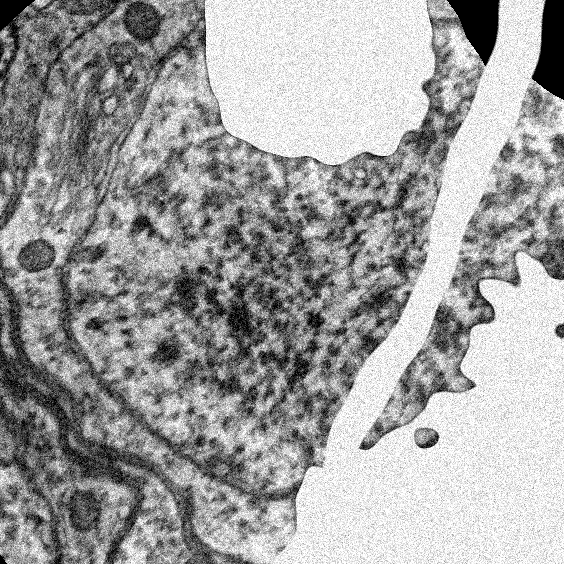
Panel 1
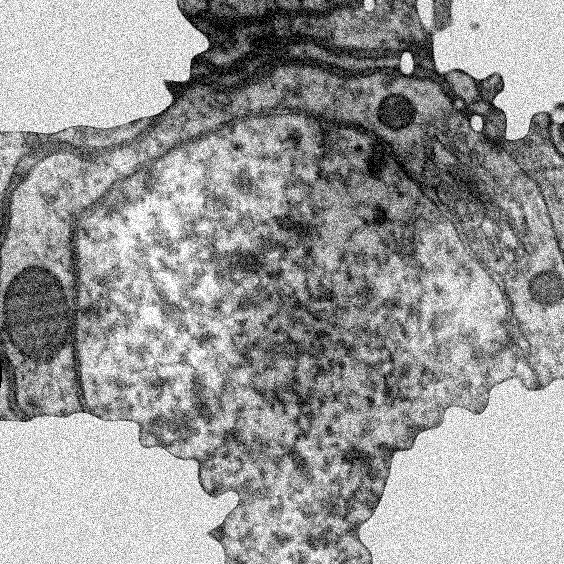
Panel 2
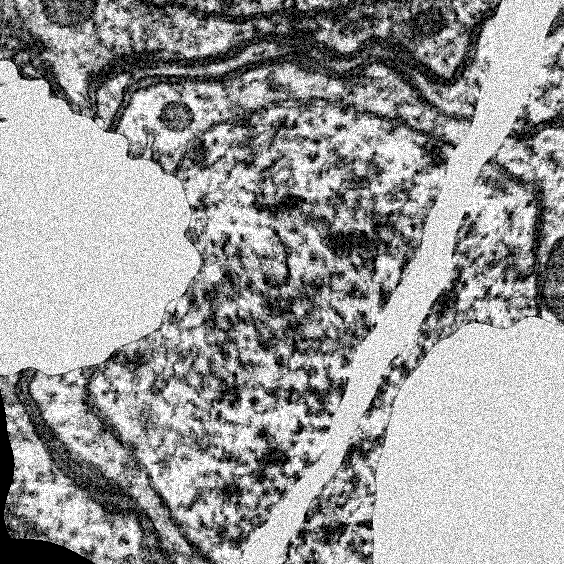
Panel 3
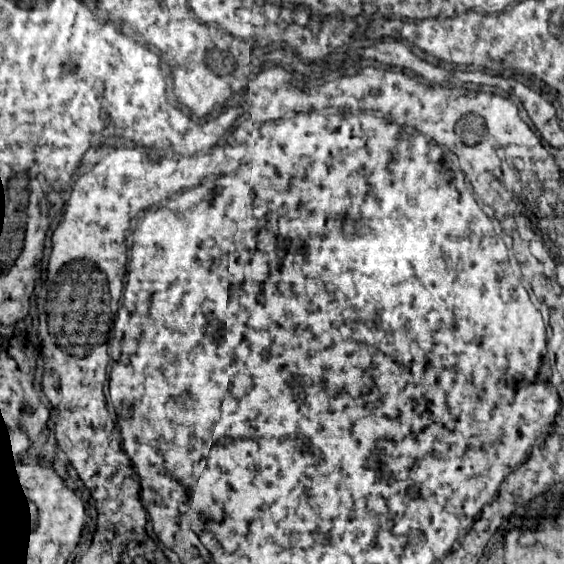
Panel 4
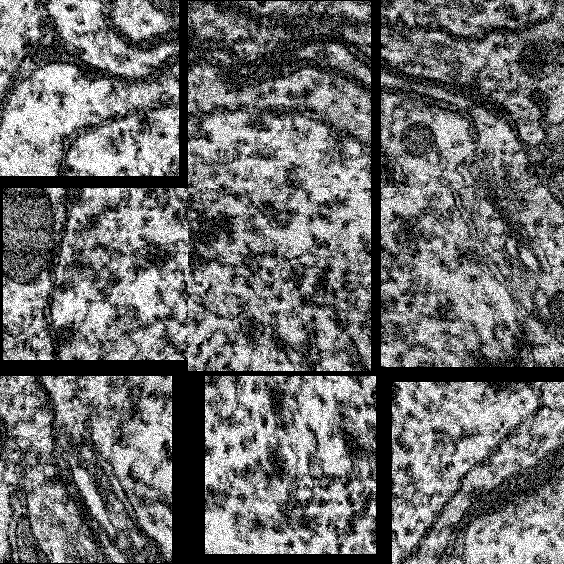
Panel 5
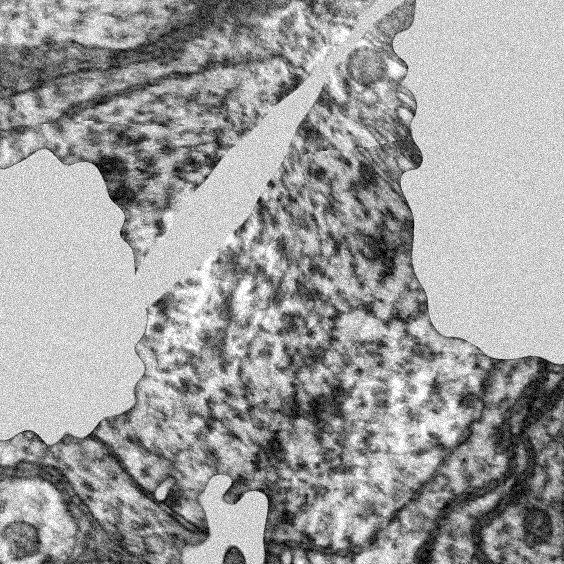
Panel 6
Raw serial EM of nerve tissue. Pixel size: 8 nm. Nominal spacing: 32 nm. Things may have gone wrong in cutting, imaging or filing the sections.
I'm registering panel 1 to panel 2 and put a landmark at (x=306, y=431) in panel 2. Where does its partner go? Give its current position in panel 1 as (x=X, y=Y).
(x=374, y=203)

